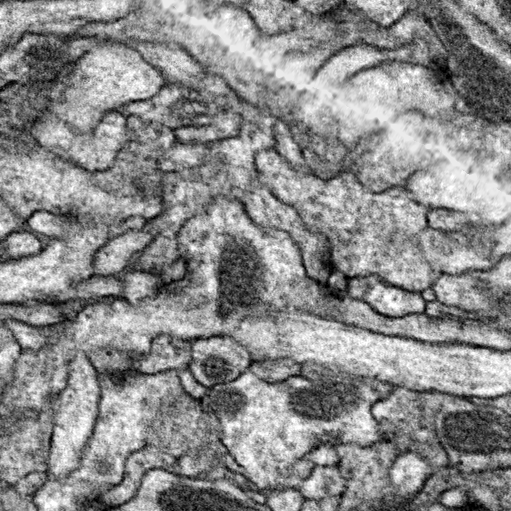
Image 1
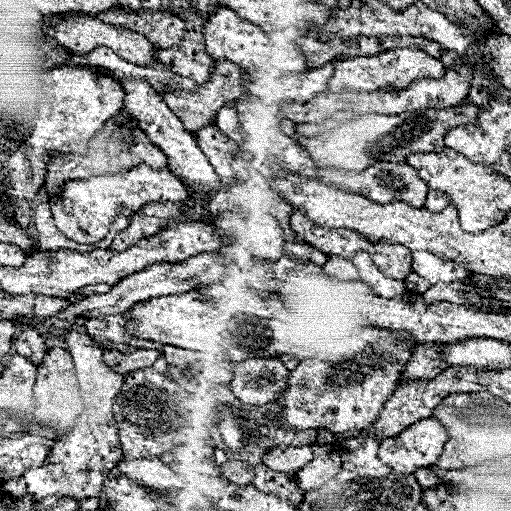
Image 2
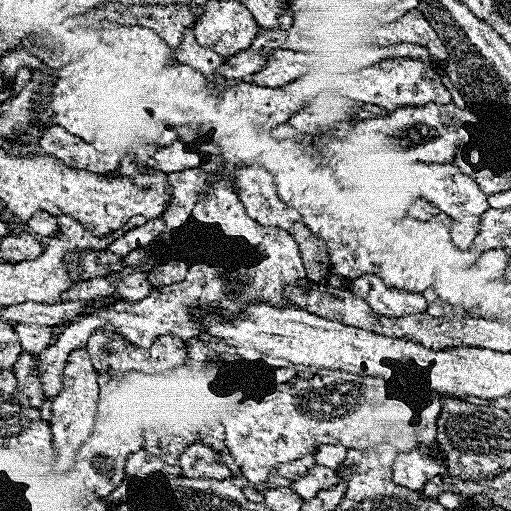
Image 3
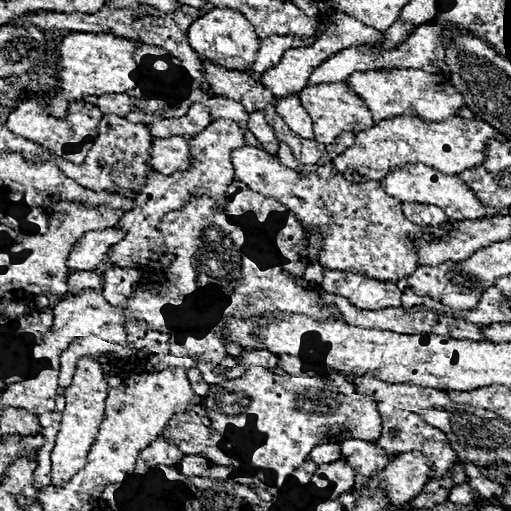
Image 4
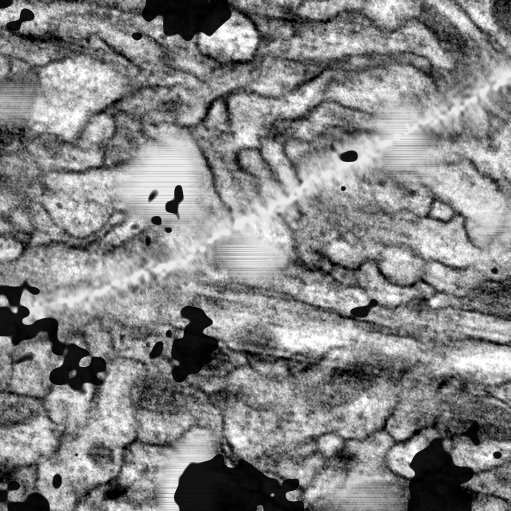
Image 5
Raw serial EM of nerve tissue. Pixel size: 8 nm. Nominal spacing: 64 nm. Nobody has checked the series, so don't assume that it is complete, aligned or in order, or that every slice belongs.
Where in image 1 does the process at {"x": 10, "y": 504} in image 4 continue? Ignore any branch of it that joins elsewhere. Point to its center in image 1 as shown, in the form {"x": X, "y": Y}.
{"x": 10, "y": 436}

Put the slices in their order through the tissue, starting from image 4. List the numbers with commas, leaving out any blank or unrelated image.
4, 1, 3, 5, 2

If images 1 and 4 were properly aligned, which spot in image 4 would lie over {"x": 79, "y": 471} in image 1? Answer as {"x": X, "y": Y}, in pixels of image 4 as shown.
{"x": 85, "y": 468}

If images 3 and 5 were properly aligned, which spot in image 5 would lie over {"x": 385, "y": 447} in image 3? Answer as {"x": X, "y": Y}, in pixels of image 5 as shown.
{"x": 383, "y": 437}

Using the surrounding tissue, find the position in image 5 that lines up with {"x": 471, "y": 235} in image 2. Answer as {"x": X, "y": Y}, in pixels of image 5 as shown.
{"x": 477, "y": 242}

